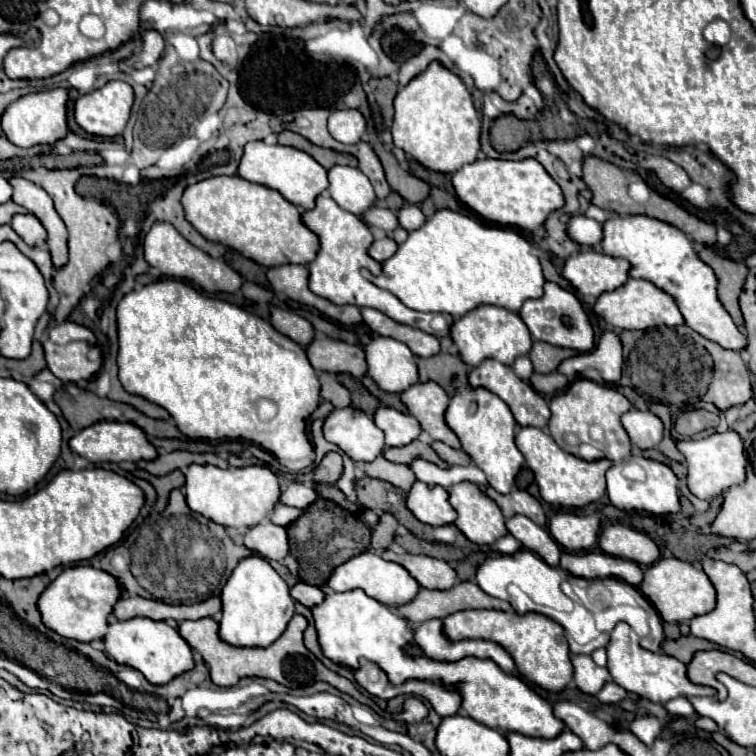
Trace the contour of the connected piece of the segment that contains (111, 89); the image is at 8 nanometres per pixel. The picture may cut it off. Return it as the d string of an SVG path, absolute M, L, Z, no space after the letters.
M109 81L105 87L81 95L75 101L75 119L81 129L97 137L121 135L133 107L133 89L125 81Z

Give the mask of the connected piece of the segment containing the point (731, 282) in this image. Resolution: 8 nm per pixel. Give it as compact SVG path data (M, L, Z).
M697 245L695 249L697 249L697 255L715 271L717 281L719 281L719 301L729 311L735 325L741 327L743 315L739 309L739 293L741 293L741 287L747 277L747 267L743 263L735 263L731 259L717 257L713 253L713 249L709 249L709 247Z

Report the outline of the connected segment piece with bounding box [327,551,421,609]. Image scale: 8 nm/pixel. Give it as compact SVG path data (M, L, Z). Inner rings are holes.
M365 551L365 555L357 555L357 559L349 559L349 563L343 563L333 571L333 579L327 583L333 591L351 591L351 589L363 589L369 597L381 601L383 605L395 609L405 603L409 603L421 589L421 585L409 575L409 571L393 561L385 561L373 551Z

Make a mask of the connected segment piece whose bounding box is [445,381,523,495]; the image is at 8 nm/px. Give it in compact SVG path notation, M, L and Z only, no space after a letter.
M457 381L457 393L451 397L451 403L445 413L445 421L451 427L451 431L459 437L461 449L471 457L471 461L485 471L487 483L499 491L499 493L509 493L515 477L523 465L523 455L515 445L515 419L509 411L509 407L493 393L485 391L483 387L473 389L469 383L459 383Z

